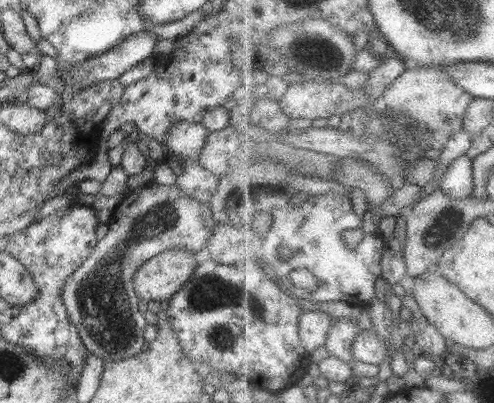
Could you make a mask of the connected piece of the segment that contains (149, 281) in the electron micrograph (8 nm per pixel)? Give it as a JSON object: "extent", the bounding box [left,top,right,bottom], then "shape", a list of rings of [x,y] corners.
{"extent":[134,249,198,302],"shape":[[[170,249],[161,252],[134,272],[134,291],[140,300],[147,302],[170,300],[198,265],[194,251]]]}

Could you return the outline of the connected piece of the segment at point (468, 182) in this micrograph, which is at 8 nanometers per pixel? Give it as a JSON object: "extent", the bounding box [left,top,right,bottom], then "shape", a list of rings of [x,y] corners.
{"extent":[442,156,475,200],"shape":[[[470,156],[458,158],[447,173],[442,186],[451,198],[462,200],[475,194],[475,160]]]}

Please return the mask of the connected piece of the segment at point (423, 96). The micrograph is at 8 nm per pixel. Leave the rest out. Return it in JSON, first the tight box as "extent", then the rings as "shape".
{"extent":[381,66,476,141],"shape":[[[411,66],[390,85],[381,103],[394,111],[408,114],[416,124],[426,124],[430,132],[444,141],[466,130],[465,116],[476,99],[474,94],[466,92],[466,89],[454,80],[454,76],[450,76],[448,70],[441,67]]]}

